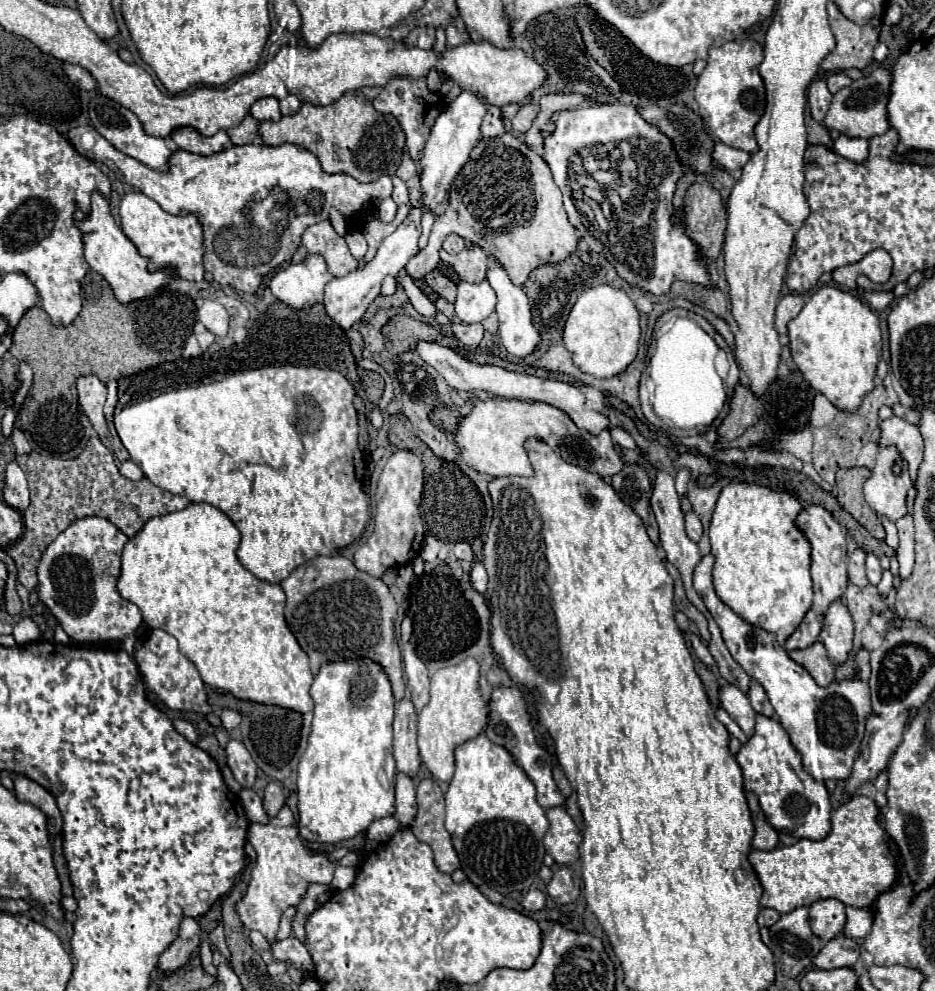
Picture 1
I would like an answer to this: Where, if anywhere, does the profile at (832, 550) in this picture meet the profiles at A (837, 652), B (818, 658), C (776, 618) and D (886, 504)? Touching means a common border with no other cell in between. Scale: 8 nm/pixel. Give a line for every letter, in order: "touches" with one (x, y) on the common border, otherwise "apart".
A: touches (830, 603)
B: apart
C: touches (810, 554)
D: apart

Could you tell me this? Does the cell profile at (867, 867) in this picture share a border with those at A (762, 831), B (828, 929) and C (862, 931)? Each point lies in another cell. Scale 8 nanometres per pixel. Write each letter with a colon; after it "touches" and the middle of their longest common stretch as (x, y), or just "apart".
A: touches (765, 850)
B: touches (829, 898)
C: touches (859, 907)

